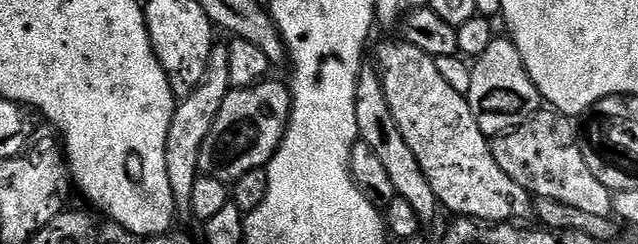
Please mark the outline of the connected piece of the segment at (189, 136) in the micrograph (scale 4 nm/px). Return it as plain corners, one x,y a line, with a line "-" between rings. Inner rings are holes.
216,45
209,56
207,74
203,83
176,105
175,115
169,124
169,140
165,144
165,168
169,168
169,188
175,193
175,204
180,211
191,209
191,197
195,181
201,177
199,161
201,160
201,144
205,144
205,136
209,136
209,128
213,128
213,120
217,120
217,112
221,112
221,104
227,93
231,91
229,80
229,56
227,46

